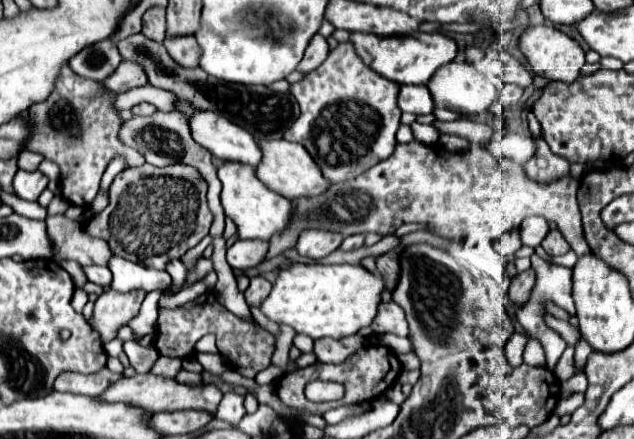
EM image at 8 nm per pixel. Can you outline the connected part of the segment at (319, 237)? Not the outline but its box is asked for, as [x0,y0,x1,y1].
[295,228,343,260]

